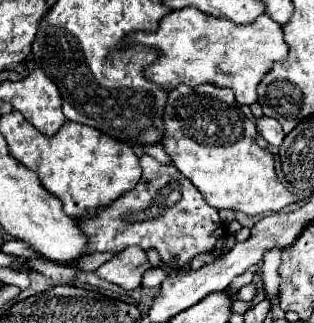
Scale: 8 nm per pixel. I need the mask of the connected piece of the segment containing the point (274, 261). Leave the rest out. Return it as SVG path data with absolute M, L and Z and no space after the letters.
M273 249L265 253L263 263L261 263L261 273L263 273L263 291L267 299L275 299L279 293L279 263L281 263L281 249Z

